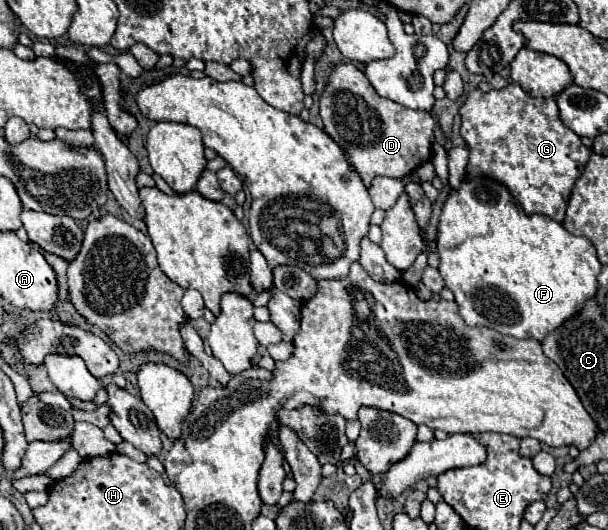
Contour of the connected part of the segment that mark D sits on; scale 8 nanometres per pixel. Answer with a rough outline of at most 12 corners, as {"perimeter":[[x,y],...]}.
{"perimeter":[[355,64],[321,94],[323,130],[369,188],[433,156],[435,120]]}

